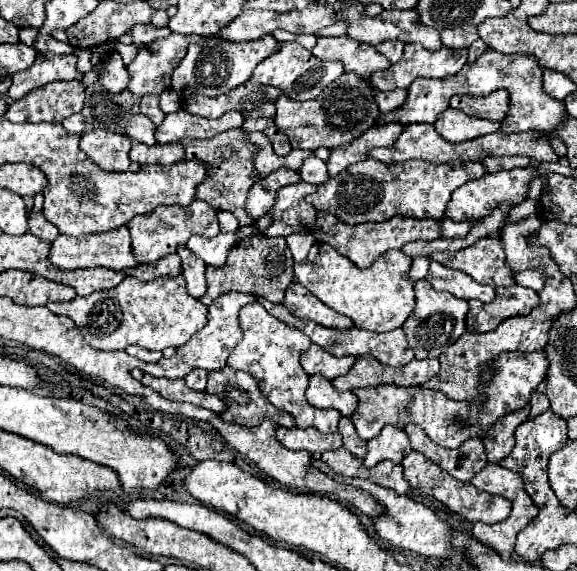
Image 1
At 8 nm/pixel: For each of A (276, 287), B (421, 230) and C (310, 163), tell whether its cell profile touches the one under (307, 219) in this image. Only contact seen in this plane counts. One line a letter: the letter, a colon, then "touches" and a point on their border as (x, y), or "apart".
A: touches (272, 236)
B: touches (315, 220)
C: touches (309, 183)

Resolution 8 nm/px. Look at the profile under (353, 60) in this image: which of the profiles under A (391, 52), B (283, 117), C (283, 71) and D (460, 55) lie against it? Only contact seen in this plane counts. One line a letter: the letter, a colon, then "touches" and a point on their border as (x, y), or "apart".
A: touches (383, 55)
B: touches (356, 75)
C: touches (328, 60)
D: touches (380, 70)

